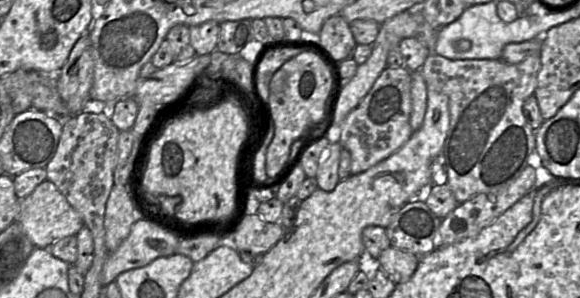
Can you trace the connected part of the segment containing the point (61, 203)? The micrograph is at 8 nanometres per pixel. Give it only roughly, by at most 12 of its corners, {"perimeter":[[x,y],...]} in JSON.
{"perimeter":[[41,182],[17,222],[36,248],[76,235],[80,214]]}

